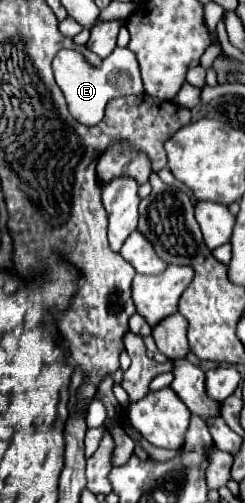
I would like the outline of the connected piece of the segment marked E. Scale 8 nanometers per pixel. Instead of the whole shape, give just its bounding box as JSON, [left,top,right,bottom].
[52,48,144,126]

